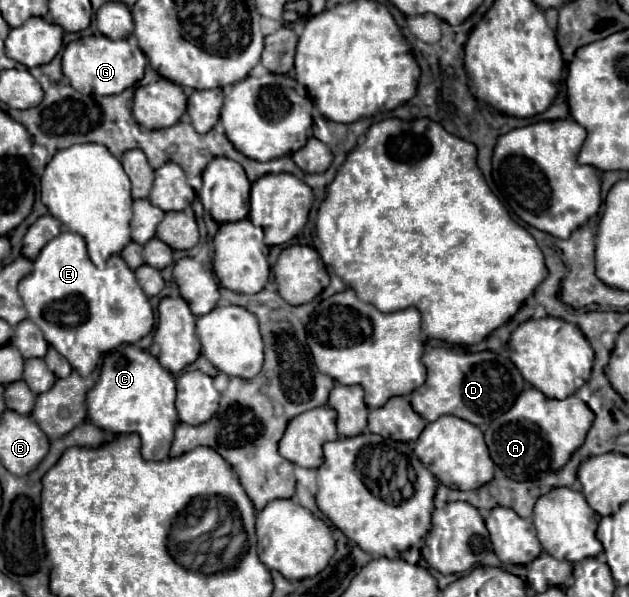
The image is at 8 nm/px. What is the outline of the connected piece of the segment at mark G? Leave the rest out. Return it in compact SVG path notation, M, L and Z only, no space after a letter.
M89 36L85 40L77 40L65 46L63 50L63 74L67 76L73 88L79 88L83 94L109 96L121 94L125 88L133 86L143 78L147 58L141 52L137 58L137 50L127 40L109 40L107 36Z

